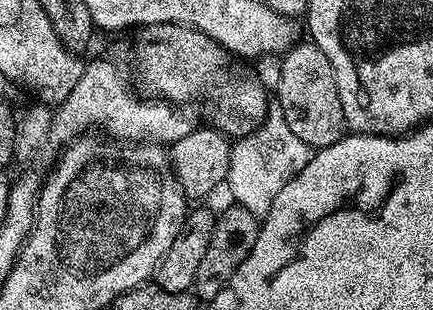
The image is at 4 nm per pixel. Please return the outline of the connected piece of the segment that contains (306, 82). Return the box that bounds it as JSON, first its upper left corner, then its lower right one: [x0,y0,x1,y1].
[276,41,348,149]

